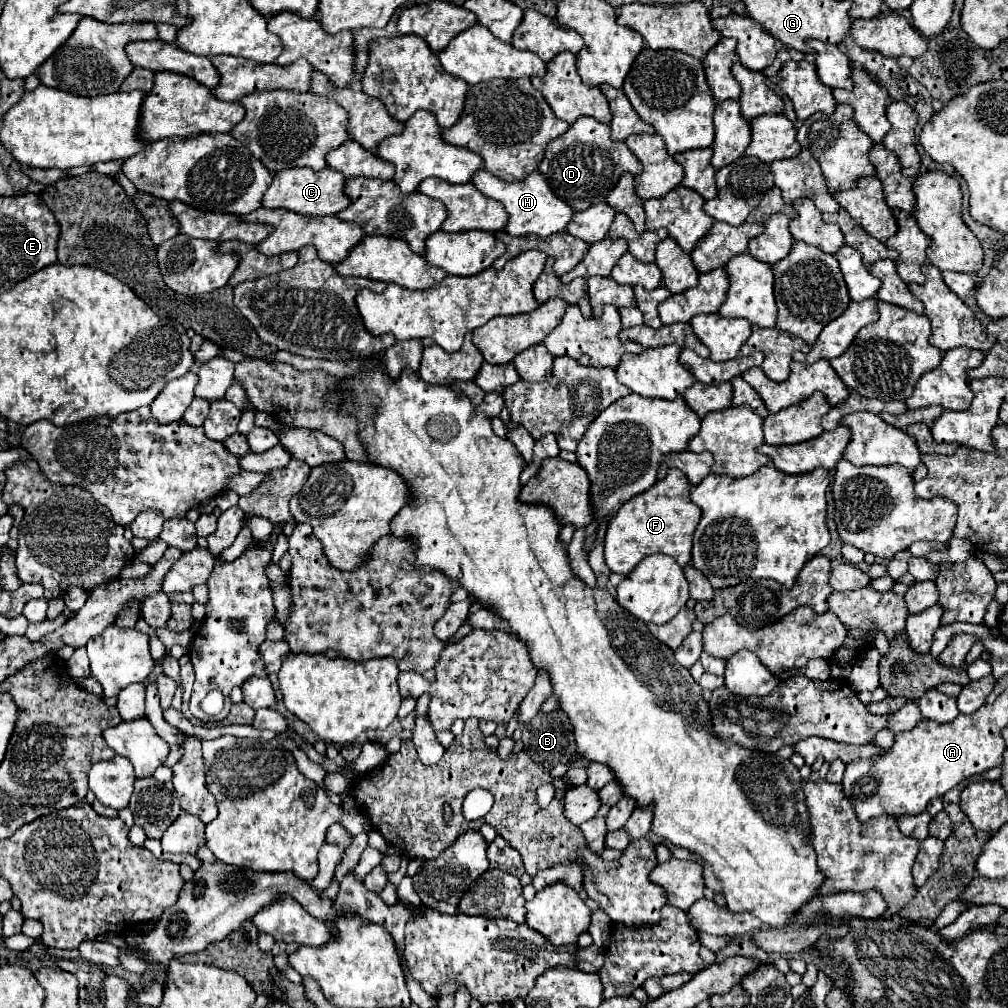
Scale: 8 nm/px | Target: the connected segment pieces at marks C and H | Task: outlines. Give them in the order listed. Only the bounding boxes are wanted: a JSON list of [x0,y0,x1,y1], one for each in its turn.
[[263,168,351,216],[473,170,575,238]]

